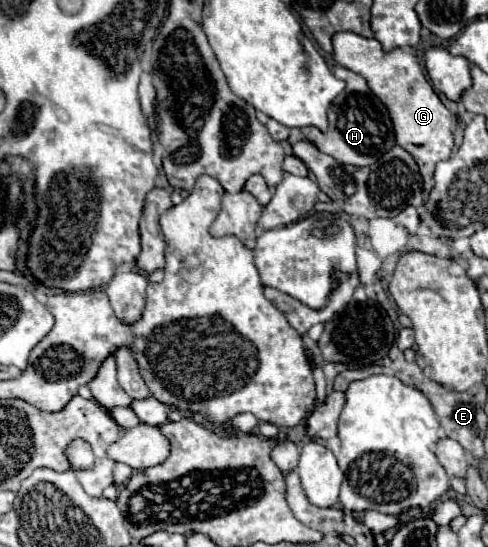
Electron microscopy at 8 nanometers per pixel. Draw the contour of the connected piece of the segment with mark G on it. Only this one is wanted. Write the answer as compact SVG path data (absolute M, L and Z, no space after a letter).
M342 31L332 37L332 57L338 65L362 75L368 81L372 93L386 105L392 119L396 143L406 149L418 163L420 175L424 179L424 193L428 195L434 187L432 175L436 163L448 159L454 147L454 115L444 107L432 85L426 81L416 57L402 49L386 53L376 39L366 39L350 31Z

